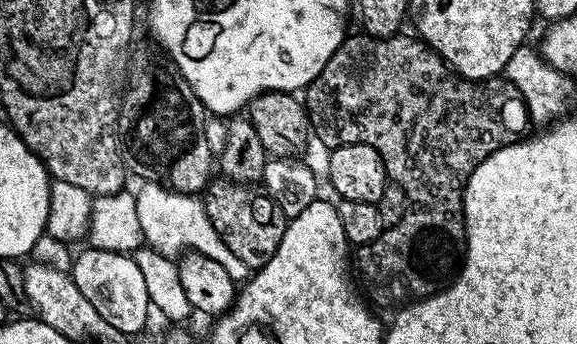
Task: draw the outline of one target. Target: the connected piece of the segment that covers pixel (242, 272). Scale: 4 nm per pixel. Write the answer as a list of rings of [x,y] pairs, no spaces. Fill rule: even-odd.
[[[152,183],[156,185],[144,185],[136,193],[138,203],[138,220],[142,223],[144,239],[149,249],[157,249],[162,255],[176,259],[185,251],[201,253],[214,263],[222,263],[226,271],[232,276],[233,281],[243,283],[248,280],[250,270],[226,243],[214,231],[210,219],[206,215],[206,207],[199,196],[190,193],[176,193],[169,189],[167,184]]]

